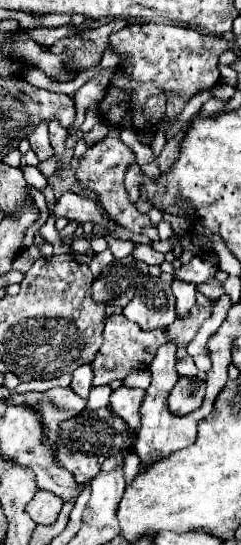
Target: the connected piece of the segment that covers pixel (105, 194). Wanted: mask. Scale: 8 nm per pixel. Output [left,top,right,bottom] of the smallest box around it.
[77,126,159,240]

